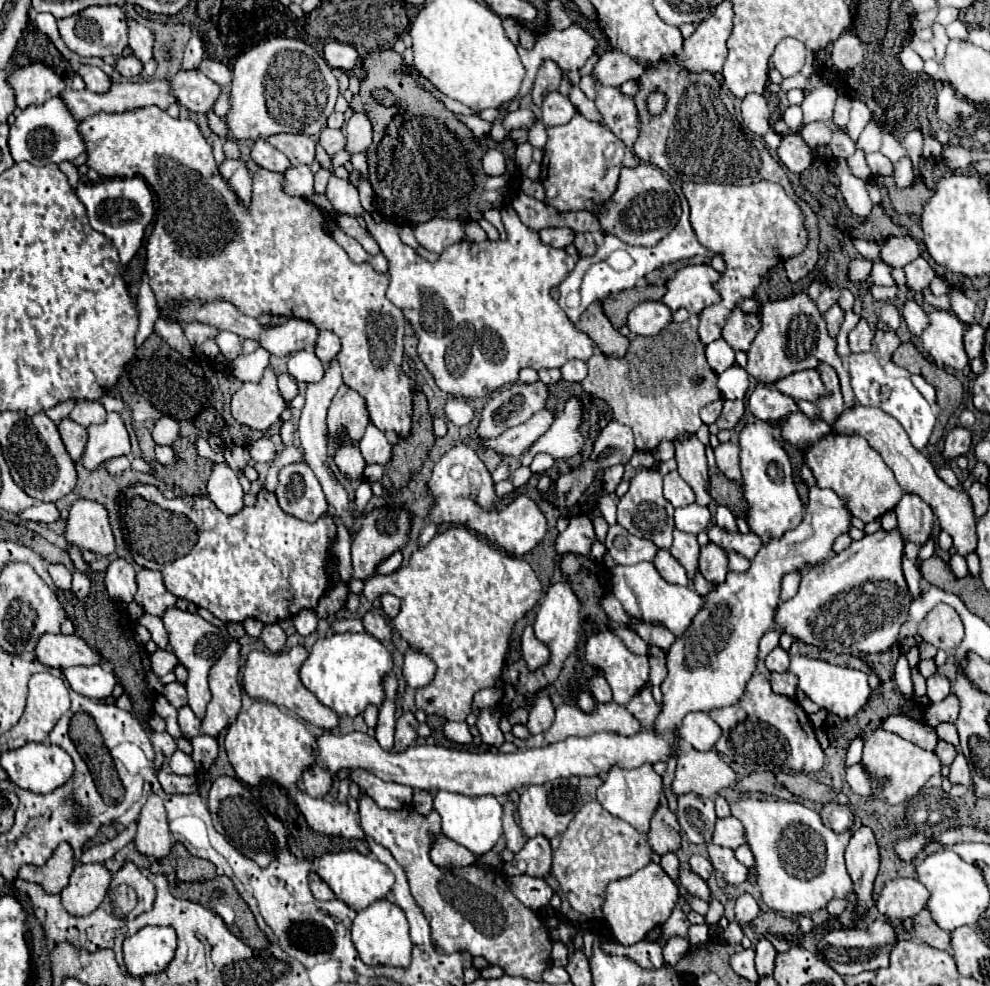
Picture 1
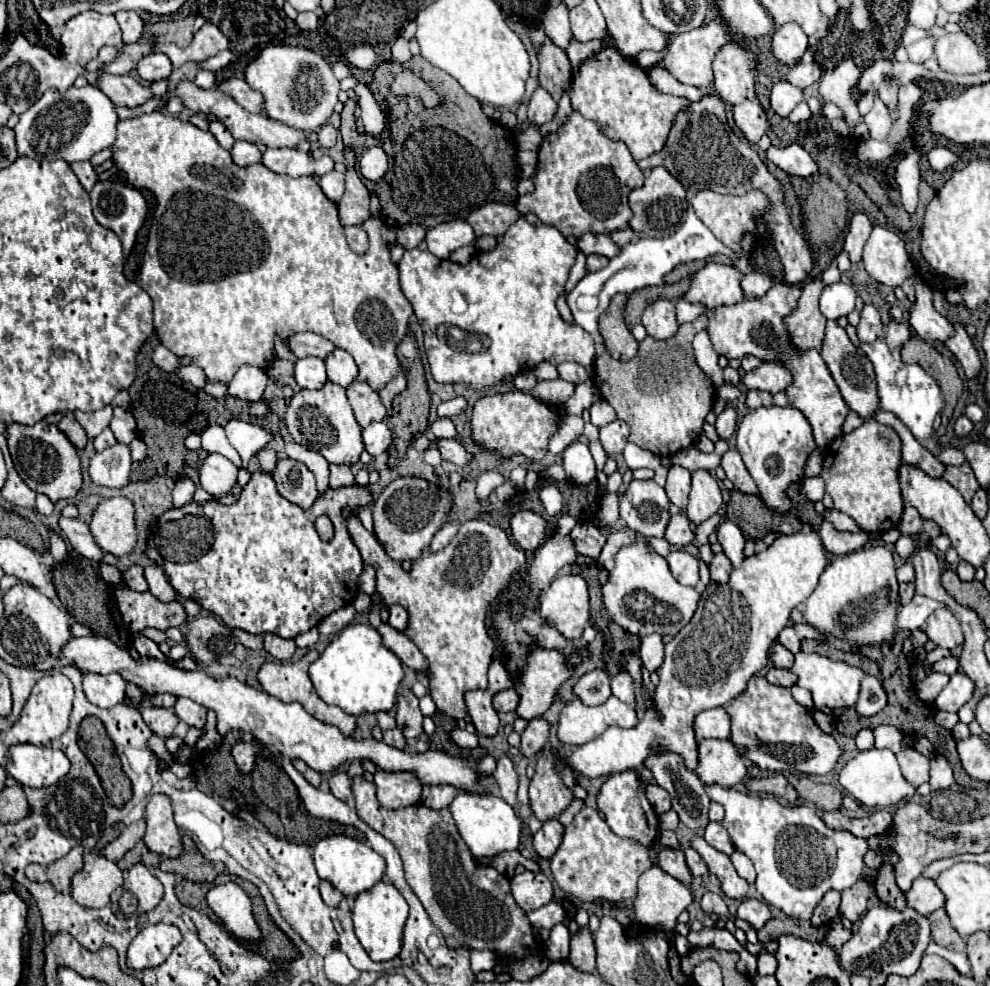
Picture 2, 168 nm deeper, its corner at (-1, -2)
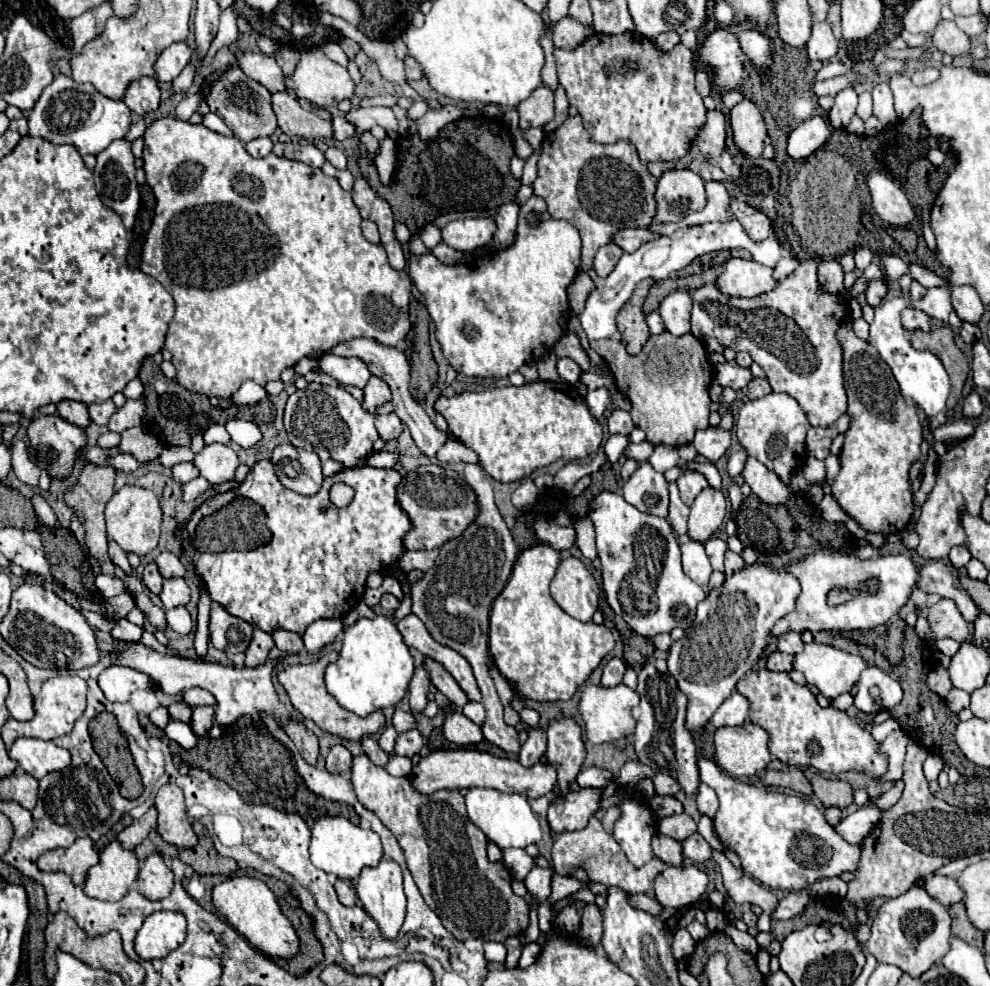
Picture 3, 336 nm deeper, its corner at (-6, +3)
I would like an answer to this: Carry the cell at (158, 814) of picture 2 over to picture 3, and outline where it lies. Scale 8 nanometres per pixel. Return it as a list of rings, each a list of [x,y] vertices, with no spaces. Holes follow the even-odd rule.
[[[164,785],[156,793],[156,809],[158,809],[158,833],[170,845],[178,849],[194,847],[194,831],[190,819],[184,809],[182,789],[176,785]]]

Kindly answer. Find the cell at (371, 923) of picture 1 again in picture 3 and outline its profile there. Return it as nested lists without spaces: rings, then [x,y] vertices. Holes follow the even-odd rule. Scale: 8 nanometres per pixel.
[[[382,859],[378,867],[366,867],[356,883],[356,895],[364,907],[364,911],[376,921],[380,933],[384,933],[384,939],[394,941],[398,937],[398,931],[404,923],[406,915],[406,897],[402,889],[402,871],[392,859]]]

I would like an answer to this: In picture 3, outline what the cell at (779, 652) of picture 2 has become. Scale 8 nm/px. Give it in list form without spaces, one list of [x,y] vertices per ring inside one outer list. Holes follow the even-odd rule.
[[[790,631],[790,633],[778,637],[778,651],[782,651],[782,653],[796,655],[796,653],[800,653],[802,647],[804,647],[804,643],[800,639],[800,633],[792,633]]]

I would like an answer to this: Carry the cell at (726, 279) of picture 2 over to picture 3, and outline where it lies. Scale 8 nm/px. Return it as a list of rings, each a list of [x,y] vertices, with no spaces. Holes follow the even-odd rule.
[[[728,259],[716,287],[730,297],[756,297],[776,287],[772,269],[748,259]]]

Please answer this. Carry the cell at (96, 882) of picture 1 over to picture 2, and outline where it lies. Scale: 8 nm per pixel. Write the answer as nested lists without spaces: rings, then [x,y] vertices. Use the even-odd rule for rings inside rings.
[[[99,856],[95,862],[85,864],[85,868],[75,874],[73,884],[71,884],[71,896],[85,908],[103,908],[111,902],[111,894],[121,884],[123,884],[123,872],[119,870],[119,866],[111,860],[107,860],[105,856]]]

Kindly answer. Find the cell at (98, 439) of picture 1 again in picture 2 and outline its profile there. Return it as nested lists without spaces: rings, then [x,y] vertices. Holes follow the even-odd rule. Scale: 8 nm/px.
[[[105,428],[93,442],[95,442],[95,450],[97,450],[97,452],[99,452],[99,450],[105,450],[105,448],[109,448],[109,446],[113,446],[113,444],[117,444],[111,428]]]

